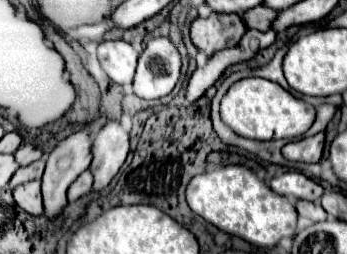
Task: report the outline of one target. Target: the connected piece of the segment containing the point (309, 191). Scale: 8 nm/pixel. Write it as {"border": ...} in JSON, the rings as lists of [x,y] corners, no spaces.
{"border":[[[287,171],[287,173],[271,179],[271,189],[289,199],[317,201],[323,195],[323,187],[299,171]]]}

